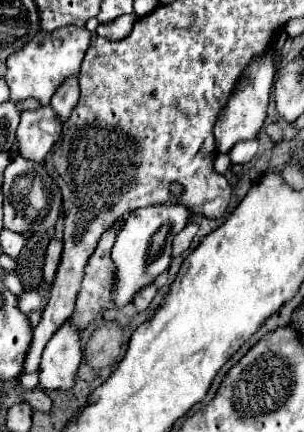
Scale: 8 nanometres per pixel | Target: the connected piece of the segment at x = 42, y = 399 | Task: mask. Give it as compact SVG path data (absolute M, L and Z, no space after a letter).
M41 388L23 392L23 400L29 402L29 404L33 404L35 410L43 410L43 412L47 412L47 410L51 408L51 398L49 398Z

